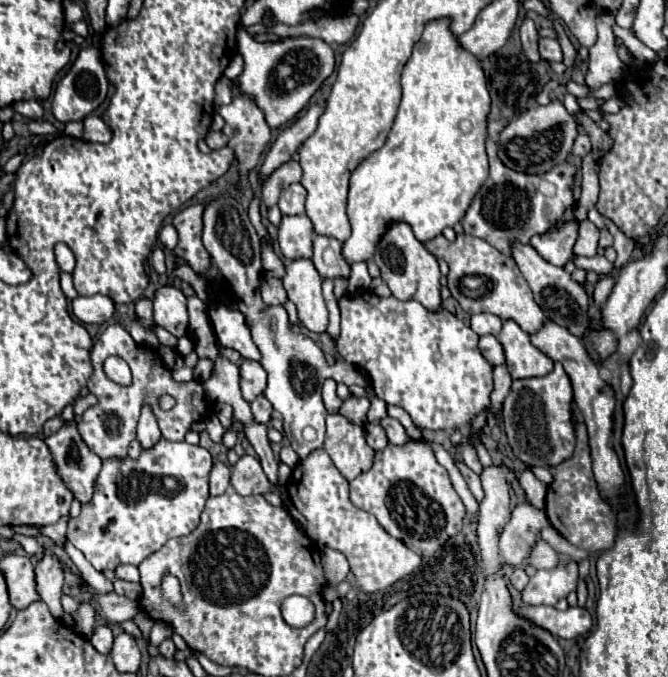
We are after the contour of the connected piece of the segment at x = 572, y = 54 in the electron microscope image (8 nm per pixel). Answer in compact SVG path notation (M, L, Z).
M558 22L554 24L554 28L556 28L558 36L560 36L558 40L560 40L560 46L562 46L562 52L564 52L564 64L566 64L566 68L574 68L576 66L576 48L570 44L564 28Z

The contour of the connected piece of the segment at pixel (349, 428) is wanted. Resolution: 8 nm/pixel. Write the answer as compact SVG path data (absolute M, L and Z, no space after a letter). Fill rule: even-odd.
M330 414L326 418L324 450L348 480L354 480L358 474L368 472L374 460L374 450L366 444L364 428L352 424L342 414Z

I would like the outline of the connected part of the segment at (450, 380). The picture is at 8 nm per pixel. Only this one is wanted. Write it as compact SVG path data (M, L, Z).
M372 292L344 296L338 300L342 312L342 330L336 342L340 356L346 362L360 364L372 382L376 396L386 404L402 406L412 422L422 430L458 430L468 426L476 414L490 404L492 366L478 350L478 334L460 322L448 310L430 312L416 300L398 300L394 296L380 298Z

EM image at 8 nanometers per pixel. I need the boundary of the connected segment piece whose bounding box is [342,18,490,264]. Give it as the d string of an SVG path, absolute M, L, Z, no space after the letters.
M432 20L422 38L414 44L410 60L400 74L402 102L392 124L392 130L380 150L366 156L350 176L348 190L348 218L352 234L342 242L342 256L348 264L368 262L374 258L378 240L386 234L386 228L394 222L410 224L414 236L424 244L434 236L440 236L444 228L454 226L466 214L472 198L488 176L488 156L484 148L486 140L486 116L490 112L490 94L486 88L486 76L480 62L460 50L456 38L448 28L450 20Z

